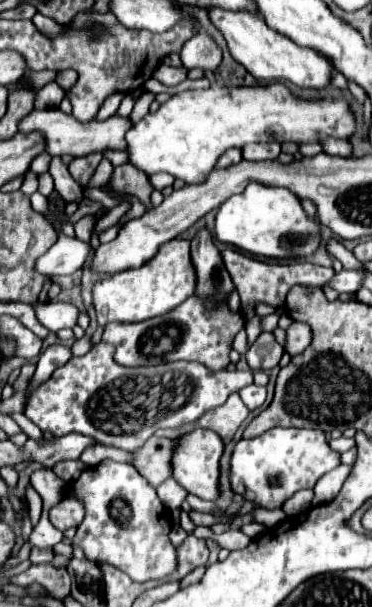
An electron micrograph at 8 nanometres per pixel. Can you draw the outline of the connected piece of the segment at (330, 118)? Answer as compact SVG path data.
M282 82L268 86L236 86L186 90L164 102L158 112L146 114L126 132L130 162L146 172L168 172L186 184L208 178L218 158L230 148L244 148L252 142L318 142L322 136L348 140L356 132L356 118L342 98L304 100L292 94Z

